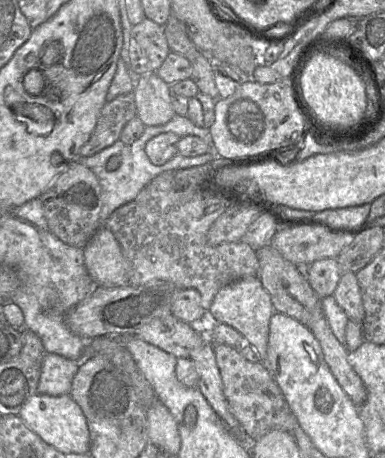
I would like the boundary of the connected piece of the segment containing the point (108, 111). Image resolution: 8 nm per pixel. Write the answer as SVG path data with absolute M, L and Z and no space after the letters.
M134 93L117 96L102 107L95 128L79 150L79 156L92 156L116 142L123 127L137 116Z

